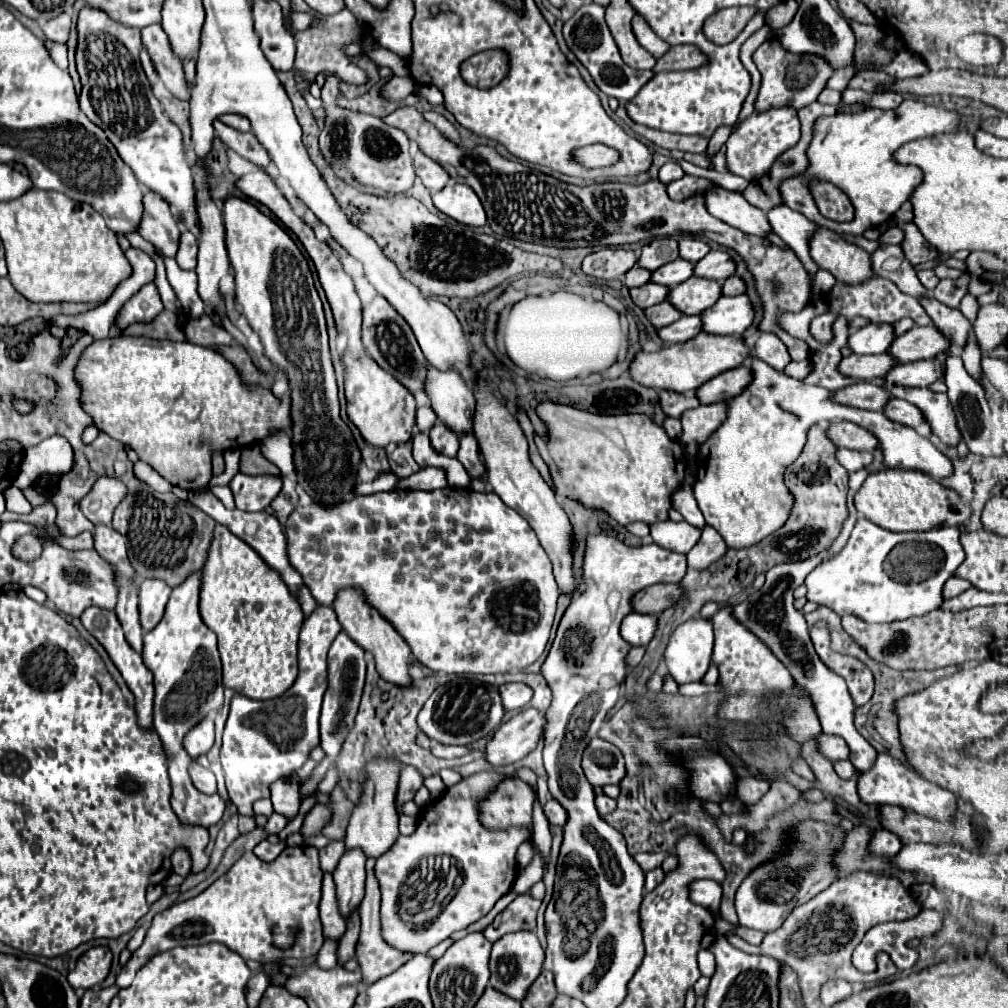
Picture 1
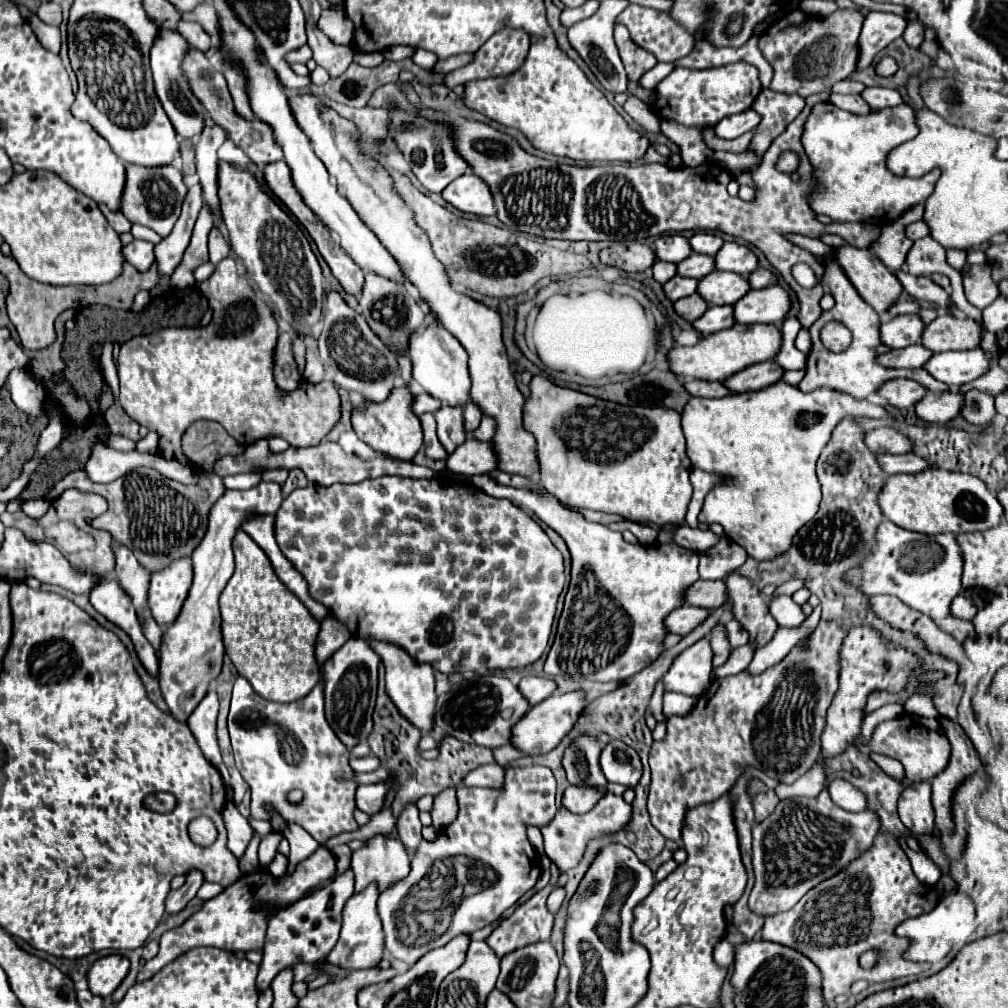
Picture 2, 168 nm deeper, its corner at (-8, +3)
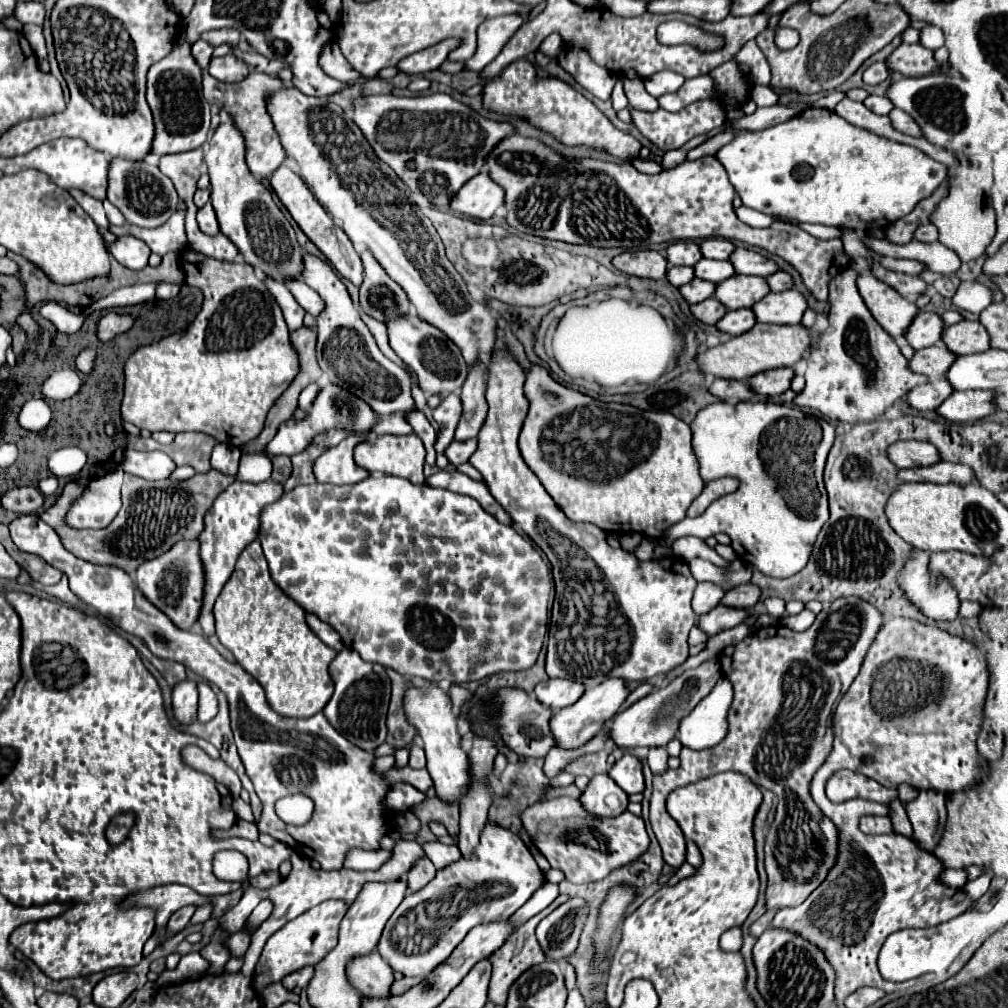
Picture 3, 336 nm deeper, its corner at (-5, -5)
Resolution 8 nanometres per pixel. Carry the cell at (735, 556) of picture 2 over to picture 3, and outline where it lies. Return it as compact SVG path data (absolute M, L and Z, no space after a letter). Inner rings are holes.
M699 581L695 587L695 595L693 595L693 611L697 615L709 613L713 607L719 605L723 593L725 591L719 589L719 585L711 585L709 581Z

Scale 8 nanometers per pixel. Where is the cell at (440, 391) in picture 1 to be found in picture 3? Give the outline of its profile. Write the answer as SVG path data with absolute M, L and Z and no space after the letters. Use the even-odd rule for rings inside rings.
M417 315L397 317L387 323L387 329L389 329L389 345L415 371L421 391L441 397L449 393L459 393L467 377L467 365L463 361L461 351L449 337L445 337L437 327L425 323Z

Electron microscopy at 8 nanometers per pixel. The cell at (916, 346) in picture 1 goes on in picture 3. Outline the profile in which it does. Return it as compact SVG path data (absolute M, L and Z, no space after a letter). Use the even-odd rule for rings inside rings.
M961 321L943 329L943 345L955 355L981 353L989 349L987 329L979 321Z

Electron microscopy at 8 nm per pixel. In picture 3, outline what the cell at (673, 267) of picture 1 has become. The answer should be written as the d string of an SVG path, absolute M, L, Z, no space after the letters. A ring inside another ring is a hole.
M701 259L695 263L695 277L705 279L705 277L731 277L733 265L729 261L711 261L711 259Z

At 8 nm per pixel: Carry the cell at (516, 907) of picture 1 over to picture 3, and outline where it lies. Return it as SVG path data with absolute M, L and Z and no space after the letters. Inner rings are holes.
M561 893L549 907L545 907L541 913L537 913L537 915L531 917L527 923L523 923L521 927L517 927L515 933L511 933L511 937L507 937L507 941L505 941L495 953L491 953L489 961L491 961L491 965L493 965L493 975L491 975L491 985L489 985L489 1001L497 1003L497 1005L505 1005L509 985L511 985L523 971L527 971L531 965L537 965L537 963L545 961L545 953L543 953L543 949L541 949L541 945L539 945L539 941L537 941L537 937L535 937L535 927L537 927L537 923L539 923L543 917L547 917L555 907L559 907L559 905L565 903L567 899L569 899L569 895Z

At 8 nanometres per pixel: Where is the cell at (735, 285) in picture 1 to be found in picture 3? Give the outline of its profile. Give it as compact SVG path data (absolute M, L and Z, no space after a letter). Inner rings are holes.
M777 271L777 273L769 275L767 277L767 283L769 283L769 289L771 291L783 291L783 289L789 289L793 285L791 277L787 273L783 273L783 271Z

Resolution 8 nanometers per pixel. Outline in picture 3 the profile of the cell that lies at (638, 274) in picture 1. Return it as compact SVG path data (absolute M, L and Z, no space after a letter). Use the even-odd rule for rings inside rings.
M669 267L667 269L667 281L673 287L681 287L693 279L693 267Z

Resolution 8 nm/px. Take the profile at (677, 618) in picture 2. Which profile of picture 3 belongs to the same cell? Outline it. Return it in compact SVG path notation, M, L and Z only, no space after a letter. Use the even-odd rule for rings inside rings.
M717 605L711 613L705 613L705 617L697 617L695 625L711 637L711 635L717 635L725 629L731 629L731 627L743 623L745 619L747 619L745 609L731 609L725 605Z

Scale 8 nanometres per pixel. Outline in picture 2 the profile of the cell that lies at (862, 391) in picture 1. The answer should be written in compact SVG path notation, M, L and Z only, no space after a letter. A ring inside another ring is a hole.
M890 379L878 391L880 397L886 397L894 407L914 407L928 389L912 379Z

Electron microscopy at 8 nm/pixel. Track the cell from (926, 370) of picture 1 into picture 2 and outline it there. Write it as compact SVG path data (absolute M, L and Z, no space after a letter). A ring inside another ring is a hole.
M970 349L970 351L950 351L950 353L936 353L924 369L934 375L938 381L946 385L964 385L970 383L990 369L992 357L984 349Z

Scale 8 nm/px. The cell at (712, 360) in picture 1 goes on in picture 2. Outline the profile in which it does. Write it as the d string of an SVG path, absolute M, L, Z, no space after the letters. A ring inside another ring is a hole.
M734 325L730 329L712 333L698 341L694 347L674 347L668 353L670 369L680 377L702 377L704 381L724 381L730 375L762 361L772 361L782 345L782 333L776 325Z

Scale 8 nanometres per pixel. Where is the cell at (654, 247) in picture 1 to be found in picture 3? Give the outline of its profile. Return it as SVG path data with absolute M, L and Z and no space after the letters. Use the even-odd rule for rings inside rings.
M671 243L667 247L667 261L669 265L689 265L693 267L699 259L701 259L701 251L699 251L699 245L695 243Z

